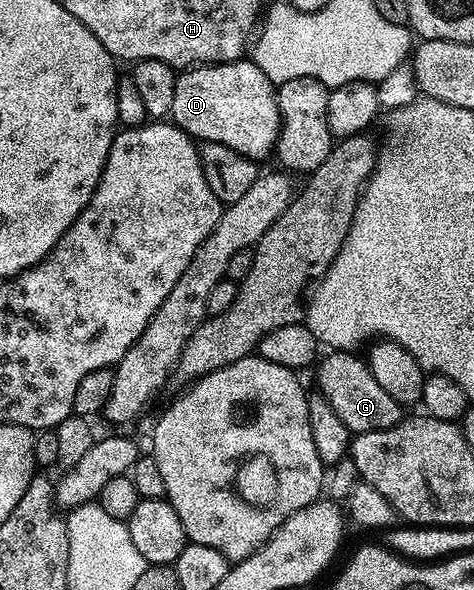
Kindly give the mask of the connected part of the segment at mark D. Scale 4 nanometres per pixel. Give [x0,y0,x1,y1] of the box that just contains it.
[170,58,280,162]

